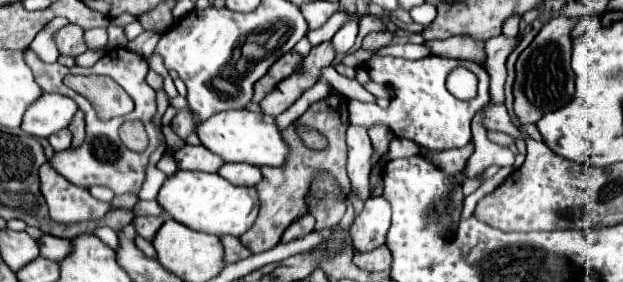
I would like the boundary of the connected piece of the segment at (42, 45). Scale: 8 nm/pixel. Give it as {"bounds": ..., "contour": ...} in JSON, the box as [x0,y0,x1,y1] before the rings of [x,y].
{"bounds":[31,18,69,62],"contour":[[[53,18],[37,36],[35,40],[31,42],[31,48],[33,52],[37,52],[37,56],[43,60],[43,62],[57,62],[59,58],[59,52],[57,52],[57,44],[53,40],[55,32],[61,30],[63,26],[67,26],[69,22],[65,22],[63,18]]]}

